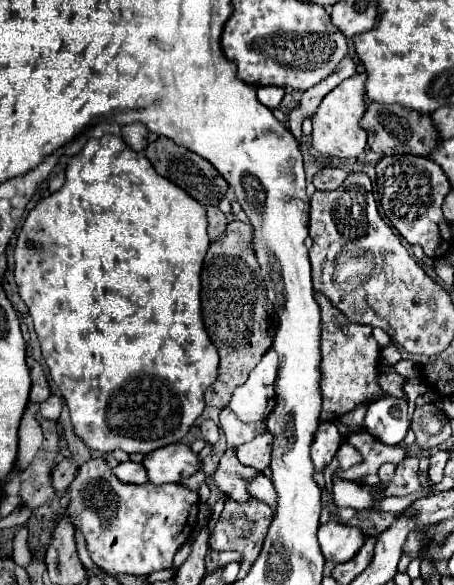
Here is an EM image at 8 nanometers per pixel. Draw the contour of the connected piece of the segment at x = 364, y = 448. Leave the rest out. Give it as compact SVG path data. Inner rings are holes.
M366 435L364 443L356 447L362 455L362 461L354 467L350 467L350 471L336 471L338 477L342 479L360 479L366 473L378 473L382 463L402 463L408 457L408 449L402 445L384 445L382 441L374 439L374 435Z

